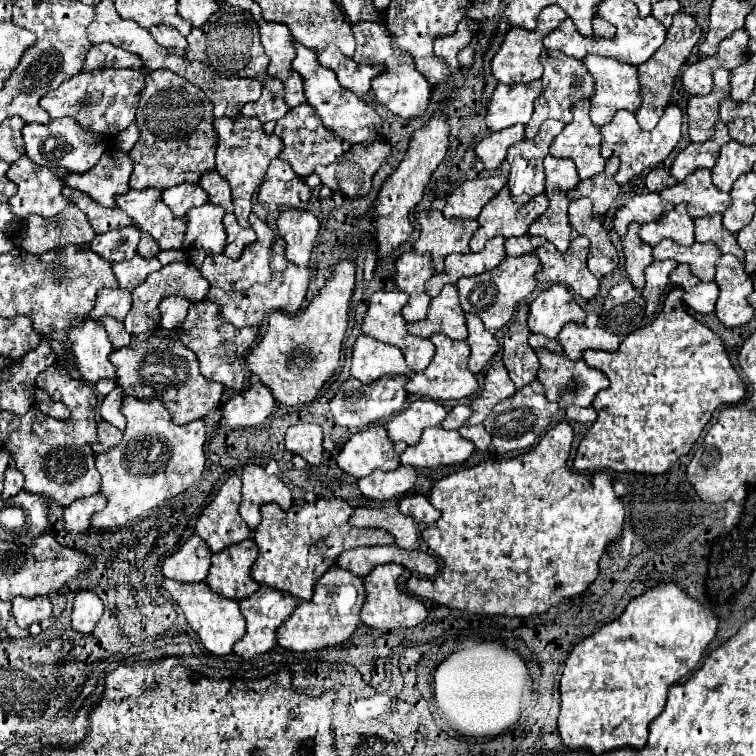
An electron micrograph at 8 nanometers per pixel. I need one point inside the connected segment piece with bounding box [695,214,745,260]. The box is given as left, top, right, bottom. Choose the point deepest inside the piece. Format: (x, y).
(709, 228)

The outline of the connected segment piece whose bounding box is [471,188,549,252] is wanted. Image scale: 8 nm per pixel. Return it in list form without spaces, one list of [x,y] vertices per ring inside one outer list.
[[[503,188],[487,206],[483,206],[479,214],[479,228],[471,238],[471,250],[481,252],[485,242],[493,236],[523,236],[527,234],[531,222],[539,220],[539,216],[549,208],[549,200],[545,194],[535,196],[535,200],[527,204],[517,204],[509,196],[509,188]]]

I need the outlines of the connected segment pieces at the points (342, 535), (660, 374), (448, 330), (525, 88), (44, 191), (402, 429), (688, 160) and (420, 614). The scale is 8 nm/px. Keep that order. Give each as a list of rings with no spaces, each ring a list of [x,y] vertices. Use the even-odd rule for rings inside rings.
[[[319,498],[315,502],[305,502],[305,504],[293,504],[289,512],[283,512],[277,504],[263,504],[261,508],[261,524],[253,534],[253,540],[259,546],[259,558],[253,564],[251,576],[265,586],[283,590],[293,594],[299,600],[311,600],[313,596],[313,586],[315,582],[327,572],[327,568],[331,568],[335,564],[335,560],[339,558],[339,554],[359,548],[359,546],[389,546],[395,544],[395,538],[389,532],[383,530],[375,530],[375,528],[355,528],[349,524],[353,508],[339,498]]]
[[[673,288],[659,316],[649,326],[631,332],[621,342],[621,348],[617,352],[611,354],[603,350],[585,350],[583,360],[589,366],[605,372],[611,380],[611,386],[599,392],[593,402],[599,418],[577,448],[577,456],[573,462],[577,470],[611,468],[617,472],[663,474],[691,450],[717,408],[727,404],[735,406],[745,398],[745,384],[731,366],[723,340],[687,312],[681,296],[683,290]]]
[[[447,284],[437,298],[431,300],[429,314],[421,322],[407,324],[409,332],[415,336],[429,338],[431,334],[445,334],[451,340],[465,340],[467,326],[465,326],[465,312],[459,304],[459,292],[455,284]]]
[[[541,82],[531,84],[499,84],[489,100],[487,126],[489,130],[503,130],[513,124],[527,124],[533,114],[533,102],[541,94]]]
[[[21,156],[17,162],[11,164],[11,168],[7,172],[7,178],[11,182],[15,182],[19,188],[17,194],[9,200],[13,214],[21,216],[21,218],[27,218],[29,214],[39,214],[43,218],[57,216],[69,204],[69,200],[61,194],[63,176],[67,176],[67,174],[69,172],[65,168],[41,168],[41,166],[33,164],[27,156]]]
[[[415,400],[403,412],[391,418],[391,422],[387,424],[387,432],[393,442],[405,440],[411,446],[419,442],[425,428],[439,426],[445,416],[447,410],[443,404],[435,400]]]
[[[719,120],[715,124],[713,138],[709,138],[707,142],[691,142],[683,152],[679,152],[679,156],[671,166],[671,176],[675,176],[675,180],[681,182],[697,168],[713,168],[721,146],[725,146],[729,140],[731,138],[729,138],[727,126]]]
[[[383,564],[375,568],[367,578],[365,578],[365,590],[367,590],[367,600],[361,610],[361,622],[379,628],[379,630],[393,630],[393,628],[415,628],[421,624],[429,610],[421,600],[417,600],[407,588],[405,588],[405,578],[409,576],[409,570],[399,566],[399,564]]]

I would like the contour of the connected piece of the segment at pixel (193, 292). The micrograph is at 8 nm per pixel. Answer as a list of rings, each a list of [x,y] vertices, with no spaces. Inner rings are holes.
[[[179,262],[179,264],[169,264],[169,266],[163,266],[159,272],[153,272],[145,282],[143,286],[137,286],[133,290],[133,308],[131,312],[127,314],[125,318],[125,330],[129,334],[141,334],[141,332],[149,332],[149,330],[155,330],[159,328],[159,322],[161,322],[161,314],[159,314],[159,302],[165,298],[165,296],[173,296],[173,294],[179,294],[179,296],[185,296],[193,302],[201,302],[205,298],[209,290],[209,284],[207,280],[203,280],[201,272],[197,268],[191,268],[191,264],[187,262]]]

